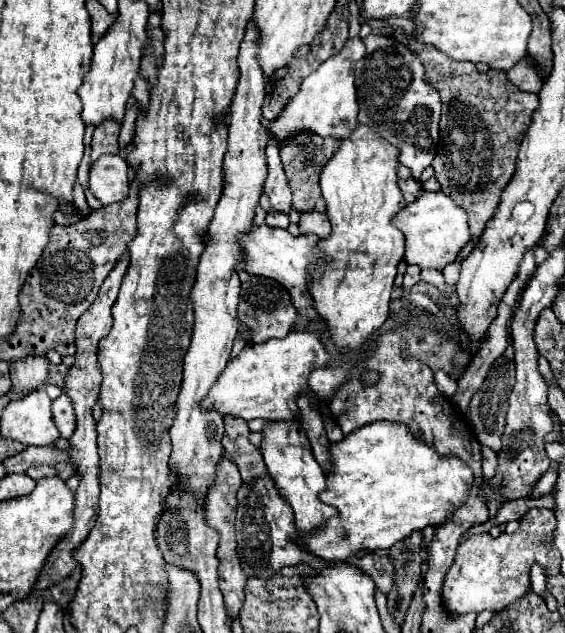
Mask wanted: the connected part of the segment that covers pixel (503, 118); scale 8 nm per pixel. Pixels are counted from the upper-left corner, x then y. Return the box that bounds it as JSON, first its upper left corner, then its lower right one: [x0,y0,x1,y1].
[385,17,539,237]

